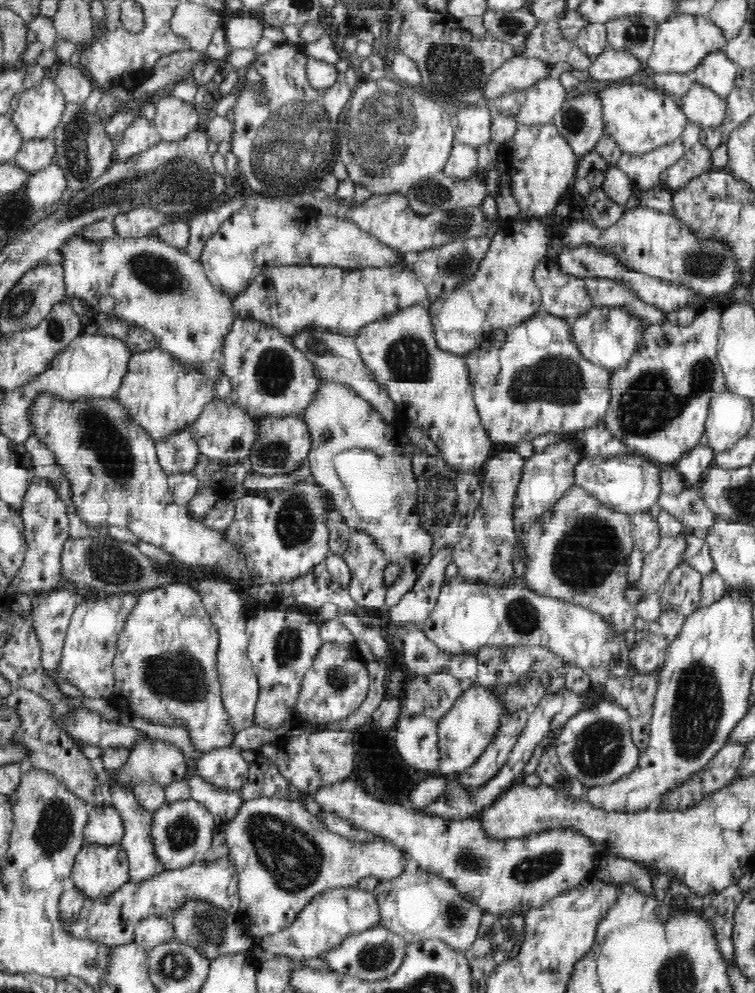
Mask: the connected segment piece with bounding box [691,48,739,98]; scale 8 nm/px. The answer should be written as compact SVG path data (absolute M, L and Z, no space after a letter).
M722 48L710 51L691 75L698 83L708 85L716 94L725 98L735 87L738 71L738 65Z

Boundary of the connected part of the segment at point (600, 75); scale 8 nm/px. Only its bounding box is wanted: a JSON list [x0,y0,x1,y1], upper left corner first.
[589,47,641,84]

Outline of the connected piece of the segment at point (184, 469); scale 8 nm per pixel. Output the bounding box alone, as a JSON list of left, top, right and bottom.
[155,428,200,477]

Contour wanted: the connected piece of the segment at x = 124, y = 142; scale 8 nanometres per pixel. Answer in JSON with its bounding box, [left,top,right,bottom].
[114,117,160,162]

